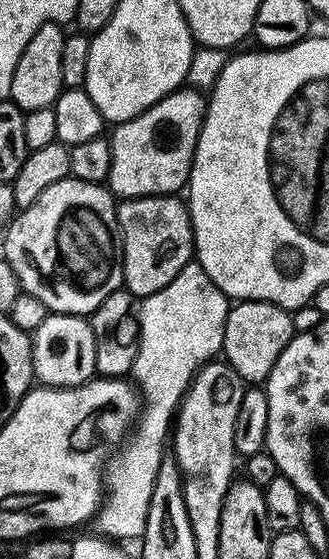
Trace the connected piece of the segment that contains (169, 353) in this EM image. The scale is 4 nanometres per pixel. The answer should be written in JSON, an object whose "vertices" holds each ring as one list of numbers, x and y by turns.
{"vertices":[[196,261,184,265,184,269,180,269,164,289,141,300,137,308,140,333,132,379,144,406,128,446,105,472,104,502,92,520,93,530,99,536,114,541,141,540,146,528,148,505,152,501,152,485,168,447,168,436,178,405,198,368,221,352,224,325,231,306,231,300]]}

